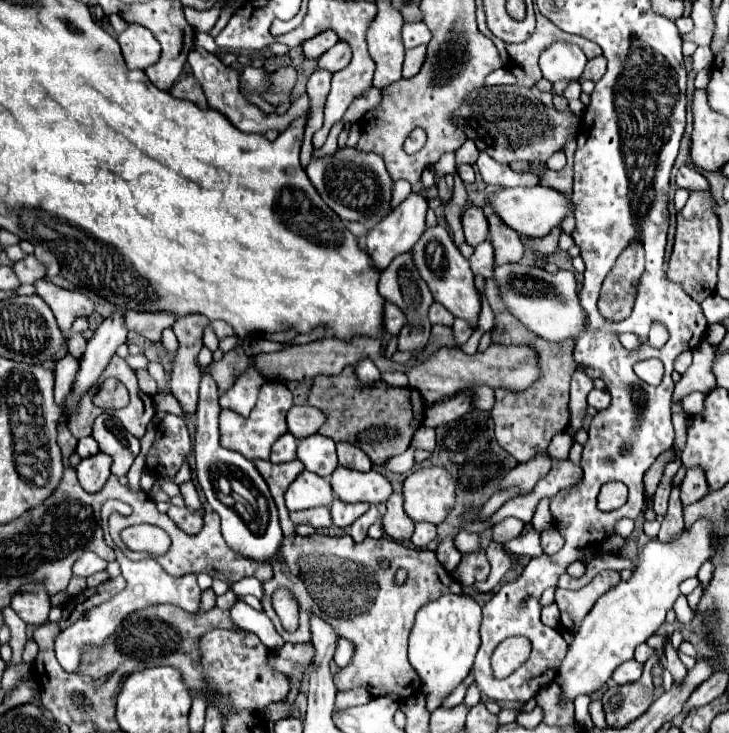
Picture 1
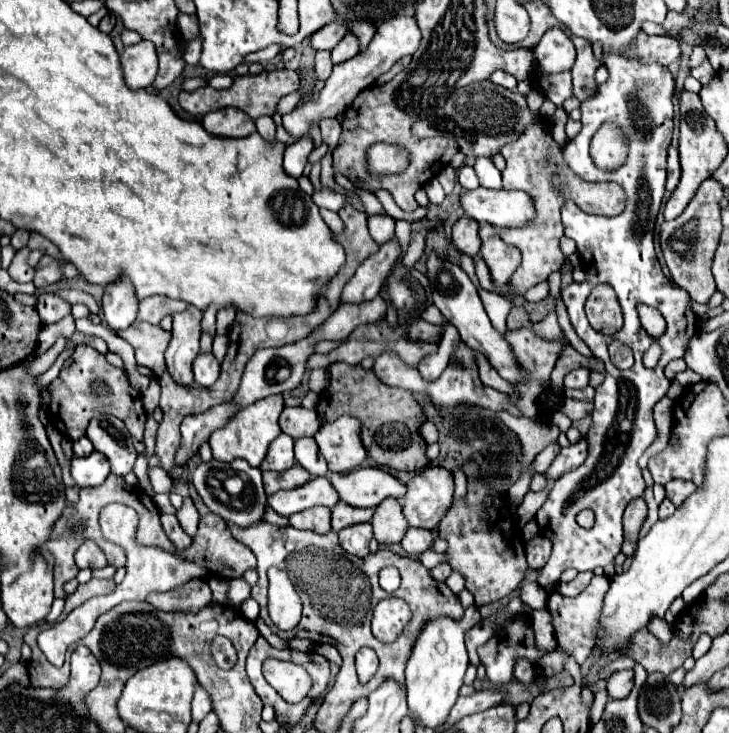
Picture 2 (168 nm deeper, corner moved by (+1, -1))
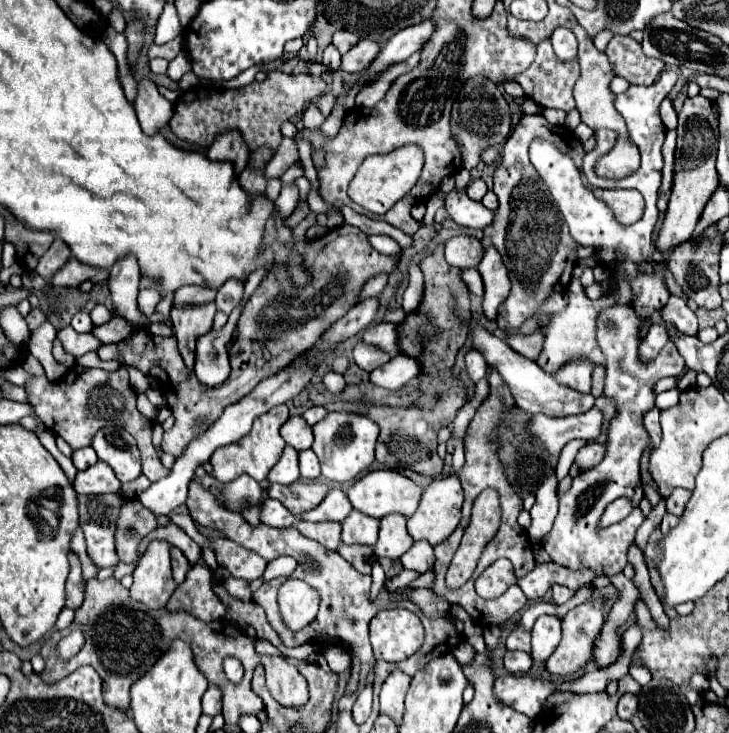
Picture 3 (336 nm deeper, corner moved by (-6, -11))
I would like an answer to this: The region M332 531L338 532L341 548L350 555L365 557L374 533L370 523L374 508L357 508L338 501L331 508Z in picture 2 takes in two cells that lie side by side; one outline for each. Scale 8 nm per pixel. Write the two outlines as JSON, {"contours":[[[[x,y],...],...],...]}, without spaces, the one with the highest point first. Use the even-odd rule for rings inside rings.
{"contours":[[[[338,501],[331,508],[332,531],[341,531],[345,527],[370,522],[374,514],[374,508],[357,508],[347,505],[344,501]]],[[[370,522],[351,525],[338,531],[341,548],[350,555],[365,557],[370,553],[369,541],[373,539],[374,533]]]]}

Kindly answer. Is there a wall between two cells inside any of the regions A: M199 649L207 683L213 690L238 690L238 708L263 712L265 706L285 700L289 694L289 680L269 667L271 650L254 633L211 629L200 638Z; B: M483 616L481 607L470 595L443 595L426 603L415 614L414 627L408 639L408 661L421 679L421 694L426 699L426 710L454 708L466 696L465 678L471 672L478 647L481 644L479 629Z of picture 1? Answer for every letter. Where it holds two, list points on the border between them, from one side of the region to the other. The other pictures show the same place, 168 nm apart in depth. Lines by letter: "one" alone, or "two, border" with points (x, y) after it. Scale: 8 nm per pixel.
A: one
B: two, border (463, 682), (442, 701), (442, 706)

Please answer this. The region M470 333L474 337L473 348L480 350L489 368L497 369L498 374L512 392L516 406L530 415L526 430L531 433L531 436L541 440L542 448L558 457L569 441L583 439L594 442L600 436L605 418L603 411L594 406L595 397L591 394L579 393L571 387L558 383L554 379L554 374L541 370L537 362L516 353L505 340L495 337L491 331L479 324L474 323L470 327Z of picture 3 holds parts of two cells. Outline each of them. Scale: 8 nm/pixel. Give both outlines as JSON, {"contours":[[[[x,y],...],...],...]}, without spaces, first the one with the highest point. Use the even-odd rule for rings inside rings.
{"contours":[[[[477,323],[470,327],[470,333],[473,335],[473,348],[480,350],[484,355],[486,364],[489,368],[497,369],[498,374],[506,383],[506,386],[512,392],[515,404],[519,409],[529,415],[544,414],[548,417],[568,417],[586,413],[592,407],[595,407],[595,397],[591,394],[579,393],[571,387],[565,387],[554,379],[554,374],[549,374],[541,370],[537,362],[524,358],[523,355],[513,351],[505,340],[495,337],[491,331],[483,328]]],[[[592,407],[586,413],[568,417],[534,414],[528,418],[526,430],[531,436],[541,440],[542,448],[558,457],[569,441],[583,439],[594,442],[600,436],[604,420],[603,411],[597,407]]]]}

